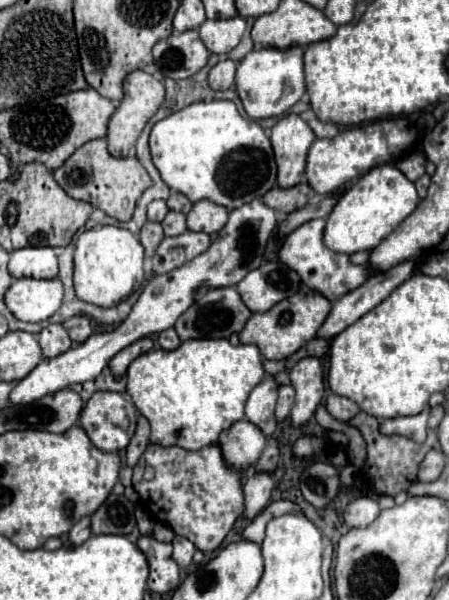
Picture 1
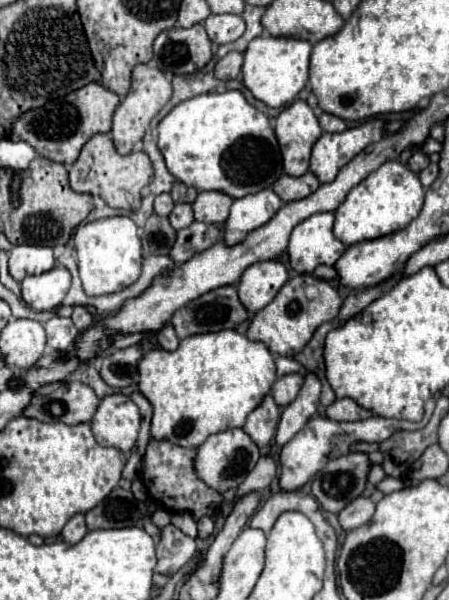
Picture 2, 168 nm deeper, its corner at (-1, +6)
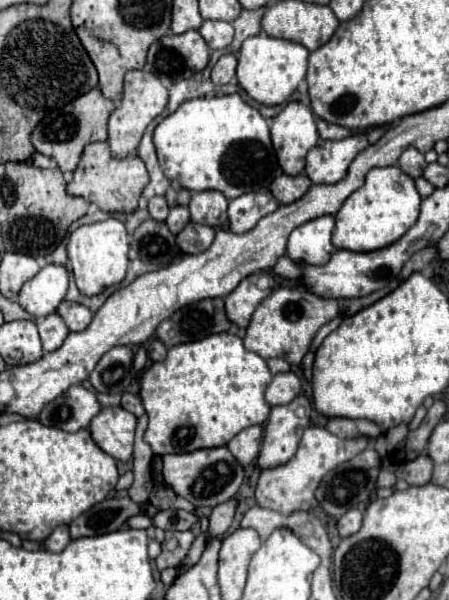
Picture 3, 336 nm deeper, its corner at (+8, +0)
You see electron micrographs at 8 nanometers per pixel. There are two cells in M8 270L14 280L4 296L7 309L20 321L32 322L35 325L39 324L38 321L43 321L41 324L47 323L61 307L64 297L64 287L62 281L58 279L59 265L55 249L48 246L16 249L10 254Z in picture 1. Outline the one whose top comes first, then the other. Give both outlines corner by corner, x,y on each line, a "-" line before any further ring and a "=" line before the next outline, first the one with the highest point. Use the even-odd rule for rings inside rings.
27,246
10,254
9,274
14,279
31,277
37,280
58,278
59,265
55,249
48,246
=
31,277
14,279
5,292
4,301
14,317
23,322
39,324
61,307
64,287
58,278
37,280

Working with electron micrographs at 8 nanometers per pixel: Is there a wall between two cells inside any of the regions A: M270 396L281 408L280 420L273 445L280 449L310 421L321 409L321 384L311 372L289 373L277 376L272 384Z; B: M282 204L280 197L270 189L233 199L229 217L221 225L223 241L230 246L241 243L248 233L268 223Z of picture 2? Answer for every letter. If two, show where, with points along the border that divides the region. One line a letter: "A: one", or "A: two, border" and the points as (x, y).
A: two, border (305, 373), (304, 380), (295, 397), (281, 408)
B: one

